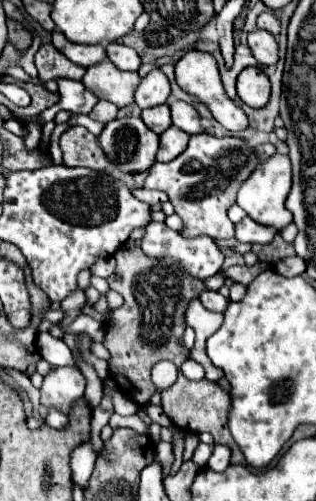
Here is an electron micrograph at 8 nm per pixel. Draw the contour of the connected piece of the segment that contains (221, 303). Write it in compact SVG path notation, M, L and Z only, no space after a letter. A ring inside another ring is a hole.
M206 291L206 293L202 293L200 301L202 301L202 305L204 305L206 309L218 311L218 313L224 313L224 311L228 309L228 305L230 305L228 299L226 299L224 295L220 295L218 291Z

